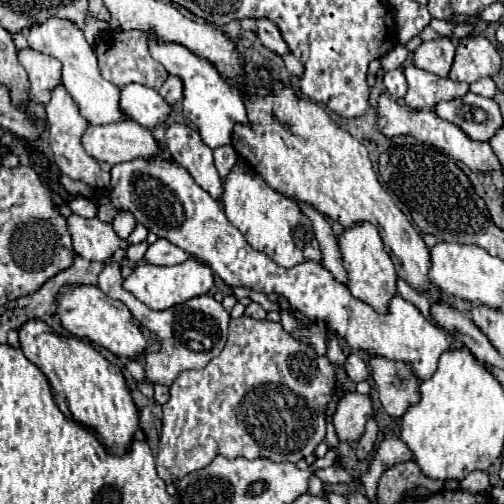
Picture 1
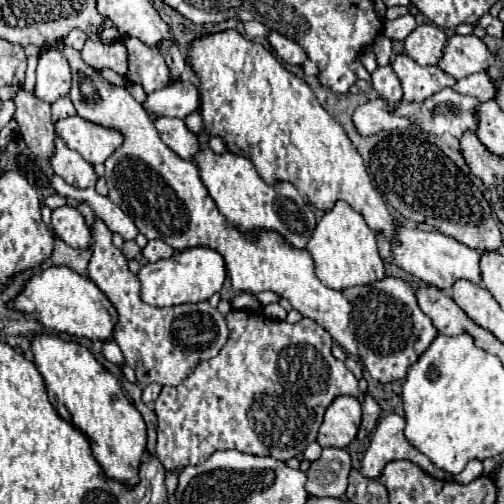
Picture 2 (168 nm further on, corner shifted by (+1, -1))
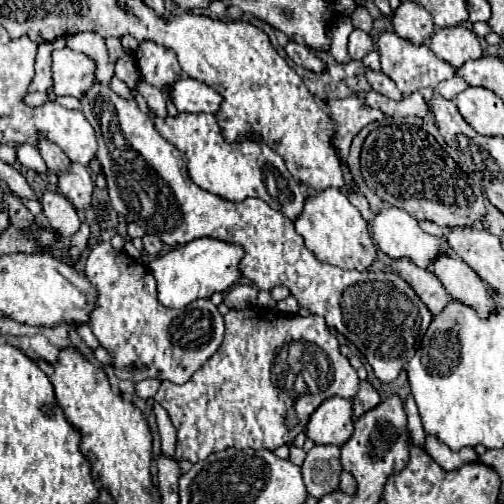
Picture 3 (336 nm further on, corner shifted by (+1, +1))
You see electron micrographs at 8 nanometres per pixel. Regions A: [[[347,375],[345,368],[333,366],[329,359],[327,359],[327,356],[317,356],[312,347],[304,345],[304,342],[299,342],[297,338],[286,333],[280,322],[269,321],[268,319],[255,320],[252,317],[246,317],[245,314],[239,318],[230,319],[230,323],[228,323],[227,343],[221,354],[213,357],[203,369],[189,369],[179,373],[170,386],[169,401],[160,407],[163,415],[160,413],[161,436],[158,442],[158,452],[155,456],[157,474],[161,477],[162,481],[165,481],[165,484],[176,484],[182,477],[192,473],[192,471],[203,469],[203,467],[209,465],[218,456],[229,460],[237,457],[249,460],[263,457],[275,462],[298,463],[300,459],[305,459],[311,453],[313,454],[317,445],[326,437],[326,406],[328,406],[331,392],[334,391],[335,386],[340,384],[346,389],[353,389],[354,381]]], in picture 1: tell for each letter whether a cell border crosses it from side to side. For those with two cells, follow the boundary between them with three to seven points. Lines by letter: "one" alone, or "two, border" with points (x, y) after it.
A: one

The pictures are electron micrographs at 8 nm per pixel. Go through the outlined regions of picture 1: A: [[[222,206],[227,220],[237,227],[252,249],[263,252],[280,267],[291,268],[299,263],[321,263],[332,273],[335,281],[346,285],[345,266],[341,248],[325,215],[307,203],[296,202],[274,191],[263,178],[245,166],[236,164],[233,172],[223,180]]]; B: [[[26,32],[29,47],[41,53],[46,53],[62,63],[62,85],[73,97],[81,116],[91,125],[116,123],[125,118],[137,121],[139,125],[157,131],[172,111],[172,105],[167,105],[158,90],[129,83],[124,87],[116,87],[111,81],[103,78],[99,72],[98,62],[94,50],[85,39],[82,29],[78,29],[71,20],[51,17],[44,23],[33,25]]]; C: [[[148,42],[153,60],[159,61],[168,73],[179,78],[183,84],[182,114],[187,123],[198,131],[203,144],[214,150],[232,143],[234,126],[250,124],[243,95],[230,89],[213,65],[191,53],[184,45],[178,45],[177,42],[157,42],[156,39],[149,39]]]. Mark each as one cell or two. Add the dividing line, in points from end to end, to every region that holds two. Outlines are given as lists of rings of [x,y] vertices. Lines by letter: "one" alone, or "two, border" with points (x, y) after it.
A: two, border (297, 202), (296, 205), (310, 222), (321, 253), (321, 262)
B: two, border (120, 88), (118, 92), (118, 105), (126, 117)
C: one

